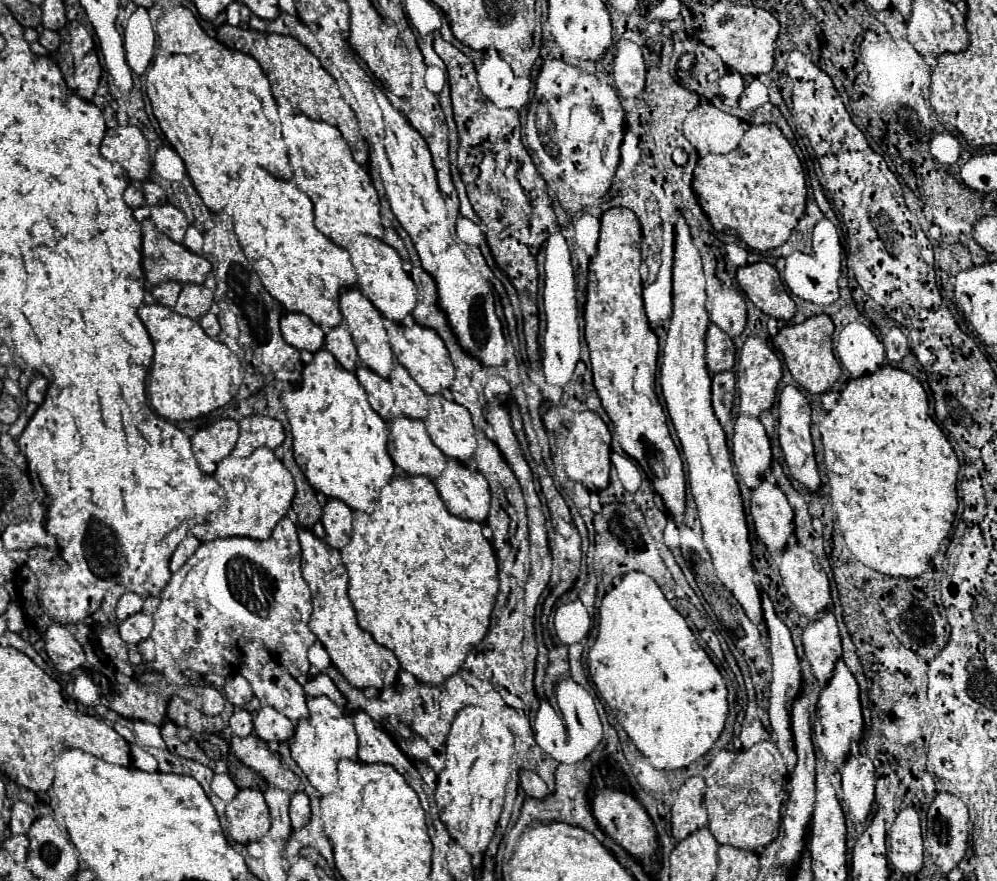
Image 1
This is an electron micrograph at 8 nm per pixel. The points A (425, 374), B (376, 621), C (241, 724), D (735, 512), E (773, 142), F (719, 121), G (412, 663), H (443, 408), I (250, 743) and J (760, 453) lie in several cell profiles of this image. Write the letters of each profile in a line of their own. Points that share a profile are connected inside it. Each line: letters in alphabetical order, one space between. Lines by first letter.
A
B G
C
D
E
F
H
I
J

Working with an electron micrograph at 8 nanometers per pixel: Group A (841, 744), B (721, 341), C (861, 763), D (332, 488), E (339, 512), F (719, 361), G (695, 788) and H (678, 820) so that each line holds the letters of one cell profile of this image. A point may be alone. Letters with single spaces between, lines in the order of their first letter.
A
B F
C
D
E
G H

